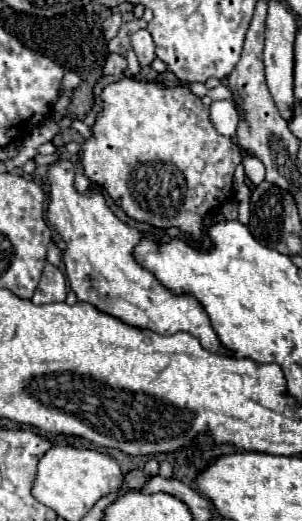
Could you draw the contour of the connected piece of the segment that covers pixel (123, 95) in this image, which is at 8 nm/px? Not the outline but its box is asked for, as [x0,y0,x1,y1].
[81,79,241,249]

